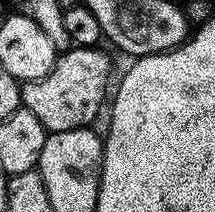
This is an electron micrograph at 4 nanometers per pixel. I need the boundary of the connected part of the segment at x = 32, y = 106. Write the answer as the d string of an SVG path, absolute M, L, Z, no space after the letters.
M99 46L68 47L56 55L53 70L49 70L43 78L22 81L22 107L27 108L29 114L34 114L49 134L95 124L95 115L103 104L103 79L111 72L111 60L101 49Z

